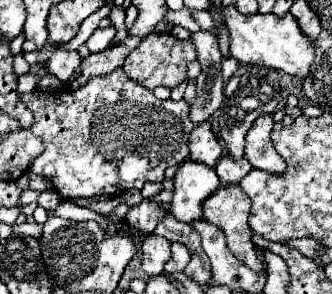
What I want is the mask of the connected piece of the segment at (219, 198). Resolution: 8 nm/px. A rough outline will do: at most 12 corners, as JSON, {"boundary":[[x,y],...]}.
{"boundary":[[222,186],[204,202],[204,218],[222,228],[248,268],[266,272],[248,226],[250,200]]}

